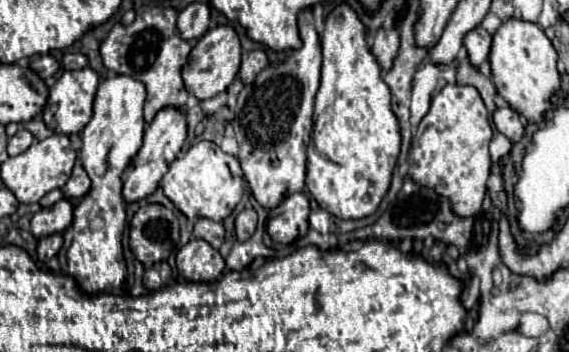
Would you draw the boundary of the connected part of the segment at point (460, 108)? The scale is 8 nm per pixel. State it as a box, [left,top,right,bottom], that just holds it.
[409,84,491,216]

